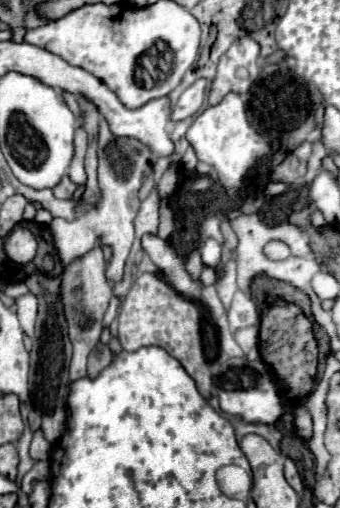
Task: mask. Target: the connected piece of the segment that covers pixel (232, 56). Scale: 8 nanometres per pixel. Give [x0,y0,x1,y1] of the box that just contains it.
[209,39,259,105]

